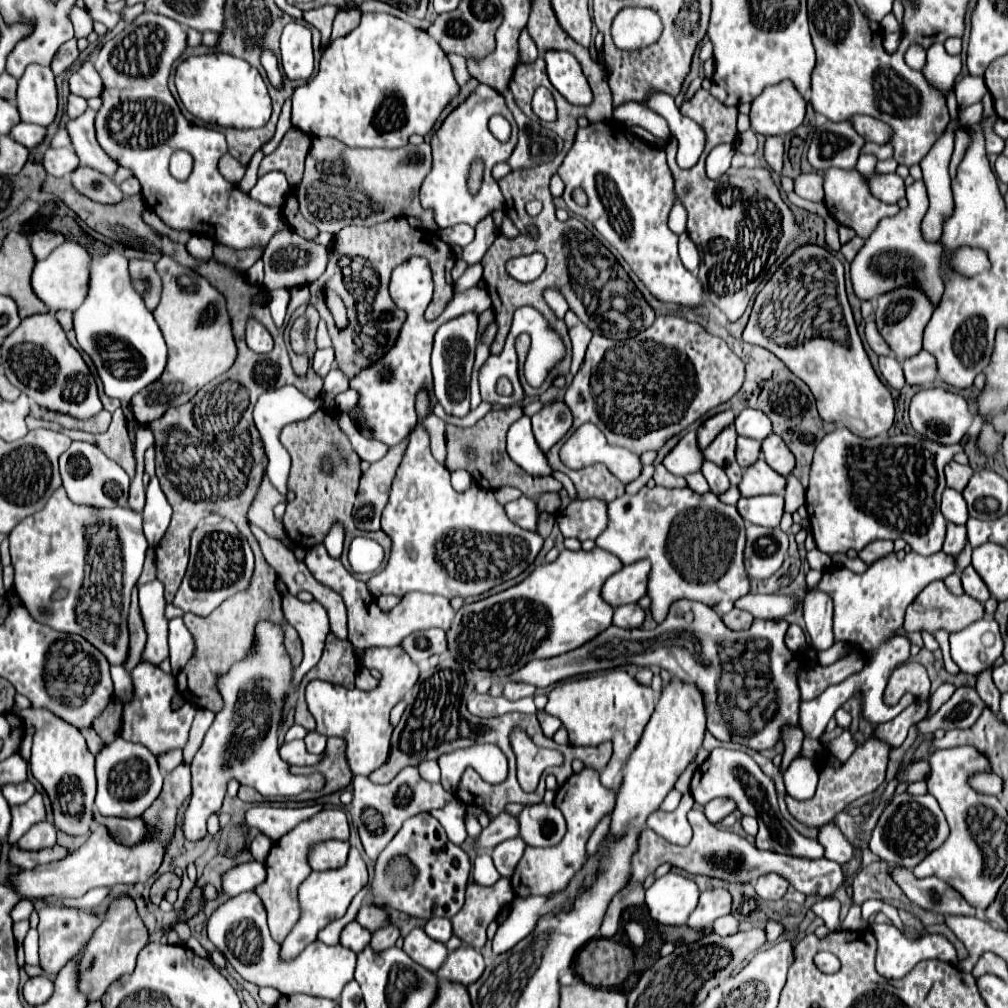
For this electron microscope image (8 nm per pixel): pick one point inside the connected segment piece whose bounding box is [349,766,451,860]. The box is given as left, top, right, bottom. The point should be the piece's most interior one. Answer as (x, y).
(407, 794)

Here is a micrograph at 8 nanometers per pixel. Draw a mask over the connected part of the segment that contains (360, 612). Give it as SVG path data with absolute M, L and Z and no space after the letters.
M323 544L313 546L307 550L305 564L311 570L311 574L337 594L341 594L345 606L347 606L347 620L349 620L349 642L359 648L367 650L373 646L397 646L405 636L417 632L417 630L429 630L429 628L443 628L449 630L455 610L451 608L449 600L443 596L433 596L433 594L423 594L423 592L409 592L401 604L397 604L391 612L385 614L369 614L369 606L375 602L373 594L369 594L367 584L357 580L353 574L345 570L339 558L331 558L325 550Z

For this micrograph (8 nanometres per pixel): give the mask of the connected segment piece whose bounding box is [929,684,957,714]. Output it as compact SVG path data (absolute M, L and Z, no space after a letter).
M941 684L941 686L935 690L935 694L931 696L931 710L929 710L929 714L933 714L933 712L937 710L937 706L941 706L955 690L957 690L957 688L955 688L953 684Z

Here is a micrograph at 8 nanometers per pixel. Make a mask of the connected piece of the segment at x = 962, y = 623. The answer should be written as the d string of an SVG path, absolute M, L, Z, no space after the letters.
M937 580L937 582L931 582L915 598L915 602L907 608L903 630L905 632L921 632L921 630L927 630L931 634L937 632L937 630L945 630L945 632L953 634L953 632L963 630L965 626L969 626L971 622L975 622L979 618L983 618L983 606L981 606L981 602L977 602L975 598L971 598L967 594L955 596L955 594L947 592L947 586L941 580Z

